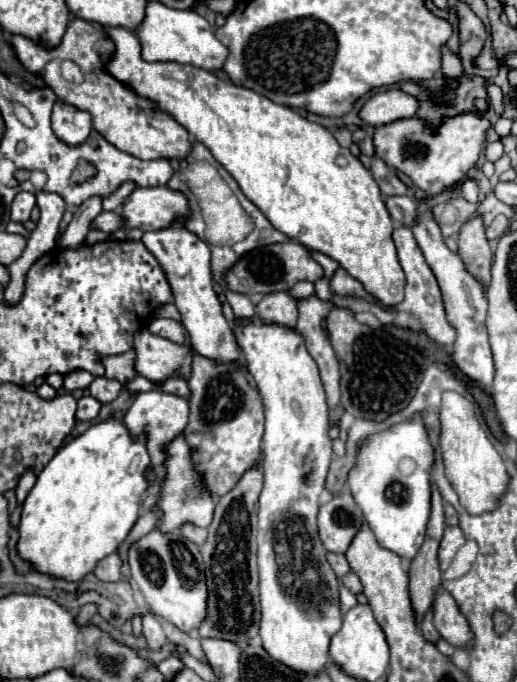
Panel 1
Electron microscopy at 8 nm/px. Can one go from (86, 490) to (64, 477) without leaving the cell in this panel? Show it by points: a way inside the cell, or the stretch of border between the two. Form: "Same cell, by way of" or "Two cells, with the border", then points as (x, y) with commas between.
Same cell, by way of (70, 483)

